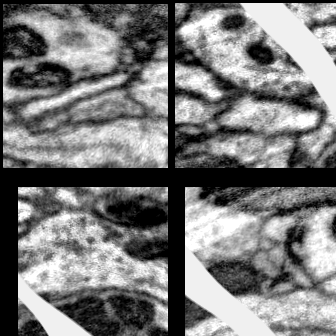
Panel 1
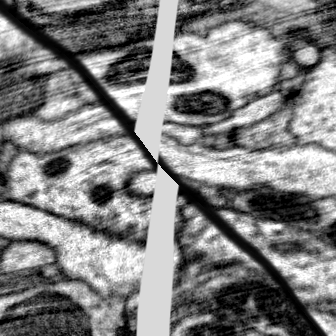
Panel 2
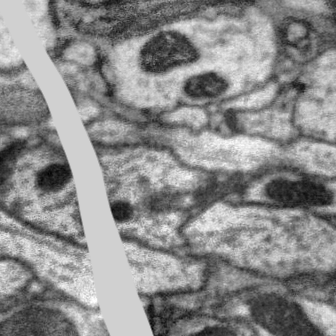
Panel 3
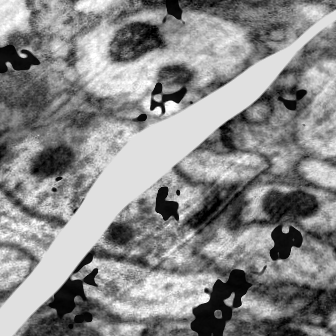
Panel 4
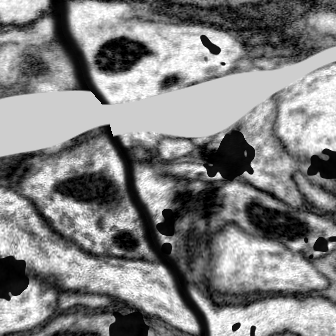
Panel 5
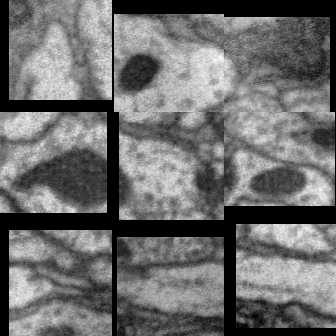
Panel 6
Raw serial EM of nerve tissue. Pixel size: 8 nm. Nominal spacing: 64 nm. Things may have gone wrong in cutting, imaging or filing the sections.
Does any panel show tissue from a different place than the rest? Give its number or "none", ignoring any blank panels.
none

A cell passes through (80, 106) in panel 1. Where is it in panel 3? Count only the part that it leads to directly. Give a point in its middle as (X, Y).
(275, 121)

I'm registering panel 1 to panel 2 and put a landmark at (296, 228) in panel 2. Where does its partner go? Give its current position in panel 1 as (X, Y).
(147, 231)

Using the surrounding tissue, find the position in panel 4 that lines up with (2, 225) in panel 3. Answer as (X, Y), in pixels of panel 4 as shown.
(3, 209)

